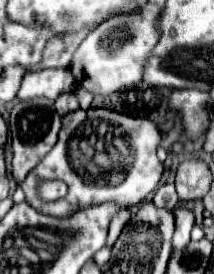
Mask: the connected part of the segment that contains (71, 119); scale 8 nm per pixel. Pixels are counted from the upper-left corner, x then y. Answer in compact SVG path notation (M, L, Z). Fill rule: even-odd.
M88 108L88 110L70 112L62 118L62 130L60 130L60 138L54 150L34 170L28 172L20 188L26 194L26 202L34 210L38 210L40 214L50 214L54 218L62 218L62 216L66 218L78 208L90 208L90 206L98 206L104 202L114 202L120 208L144 204L146 200L150 200L164 172L164 166L156 156L156 148L160 146L160 140L162 140L162 132L158 124L148 118L134 118L134 116L126 116L116 110L108 110L108 108ZM52 178L68 184L68 196L56 202L42 202L38 198L36 184L38 180L52 180Z

